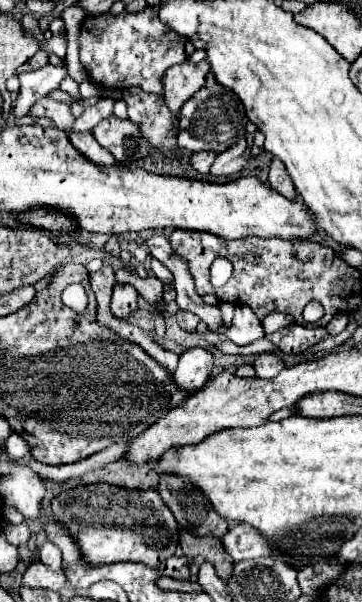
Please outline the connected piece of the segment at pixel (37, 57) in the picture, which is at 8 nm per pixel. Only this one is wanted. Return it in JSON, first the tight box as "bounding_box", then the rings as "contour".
{"bounding_box":[19,51,49,73],"contour":[[[37,51],[33,57],[31,57],[31,61],[27,61],[27,63],[23,63],[21,67],[19,67],[19,73],[25,73],[25,71],[35,71],[35,69],[41,69],[43,65],[47,65],[49,63],[49,55],[45,53],[45,51]]]}

